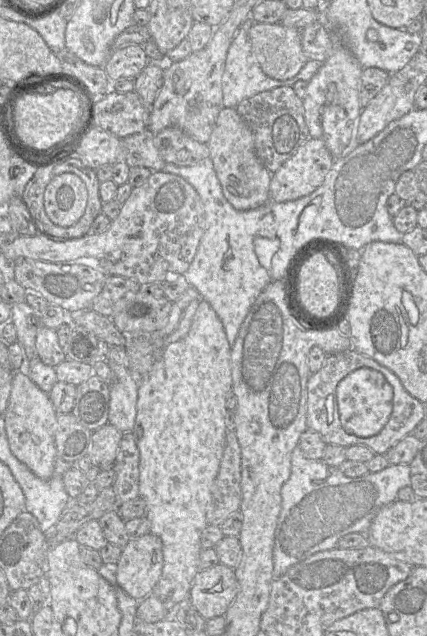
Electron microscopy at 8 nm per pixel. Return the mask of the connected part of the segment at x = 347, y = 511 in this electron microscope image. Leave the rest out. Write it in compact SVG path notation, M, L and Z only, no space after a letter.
M298 444L292 451L291 474L281 488L281 512L275 530L273 580L313 554L337 547L343 536L366 532L377 512L397 499L398 491L411 484L410 467L388 465L378 472L348 477L338 467L304 457Z

